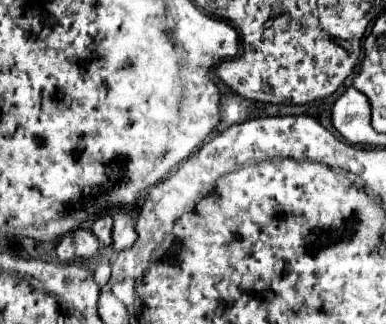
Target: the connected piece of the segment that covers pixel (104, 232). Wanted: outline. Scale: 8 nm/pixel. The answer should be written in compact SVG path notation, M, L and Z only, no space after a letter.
M100 214L92 224L92 232L106 246L112 244L112 216L110 214Z

